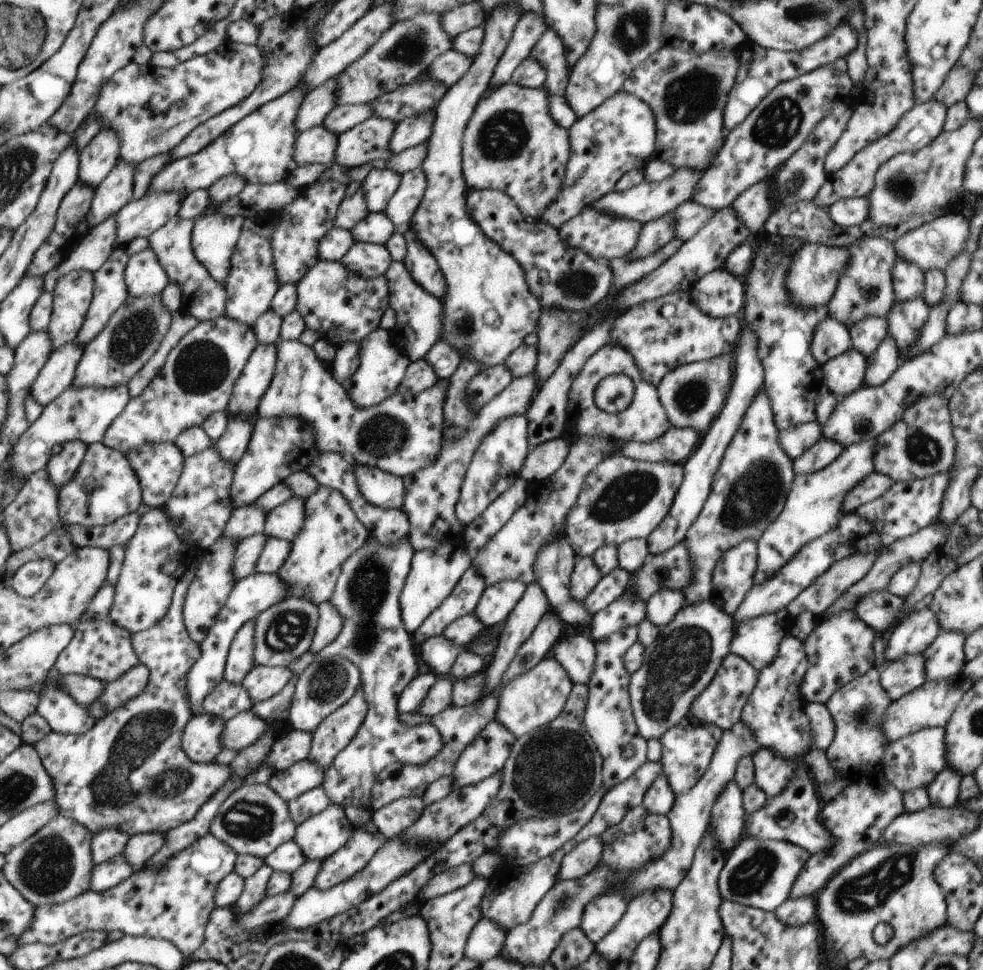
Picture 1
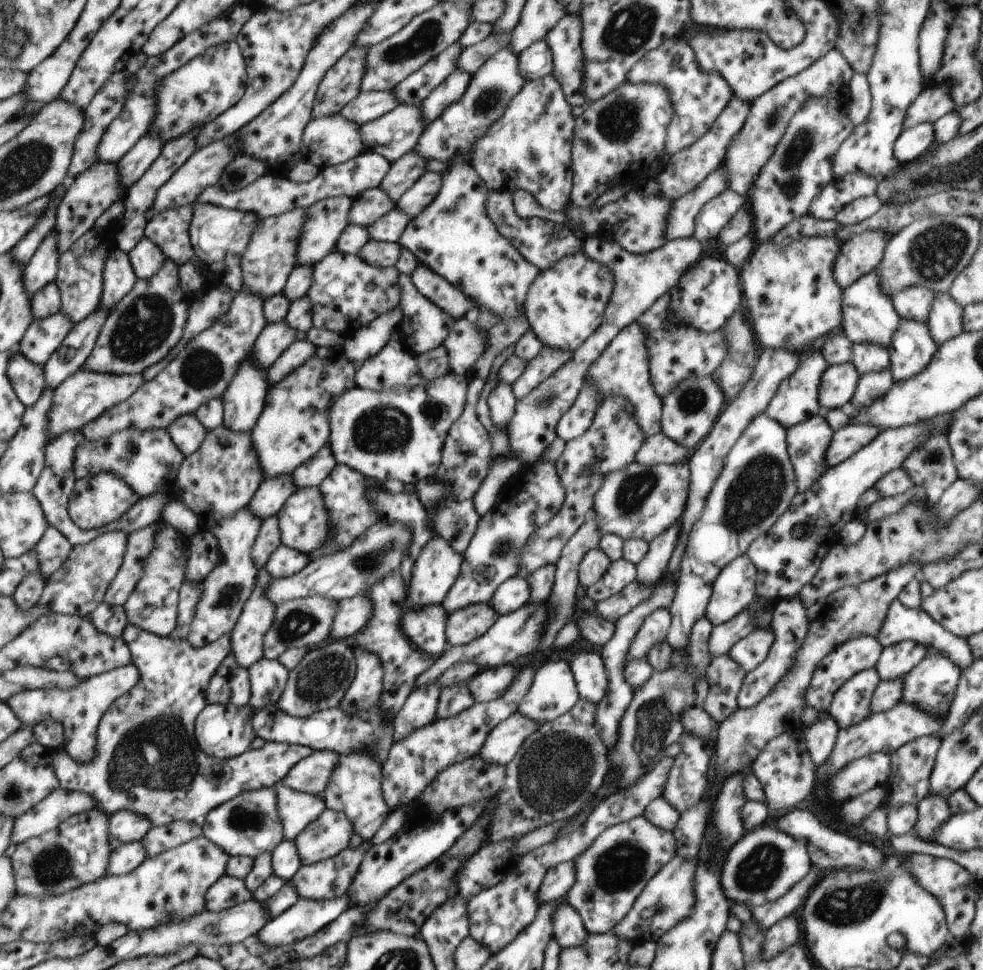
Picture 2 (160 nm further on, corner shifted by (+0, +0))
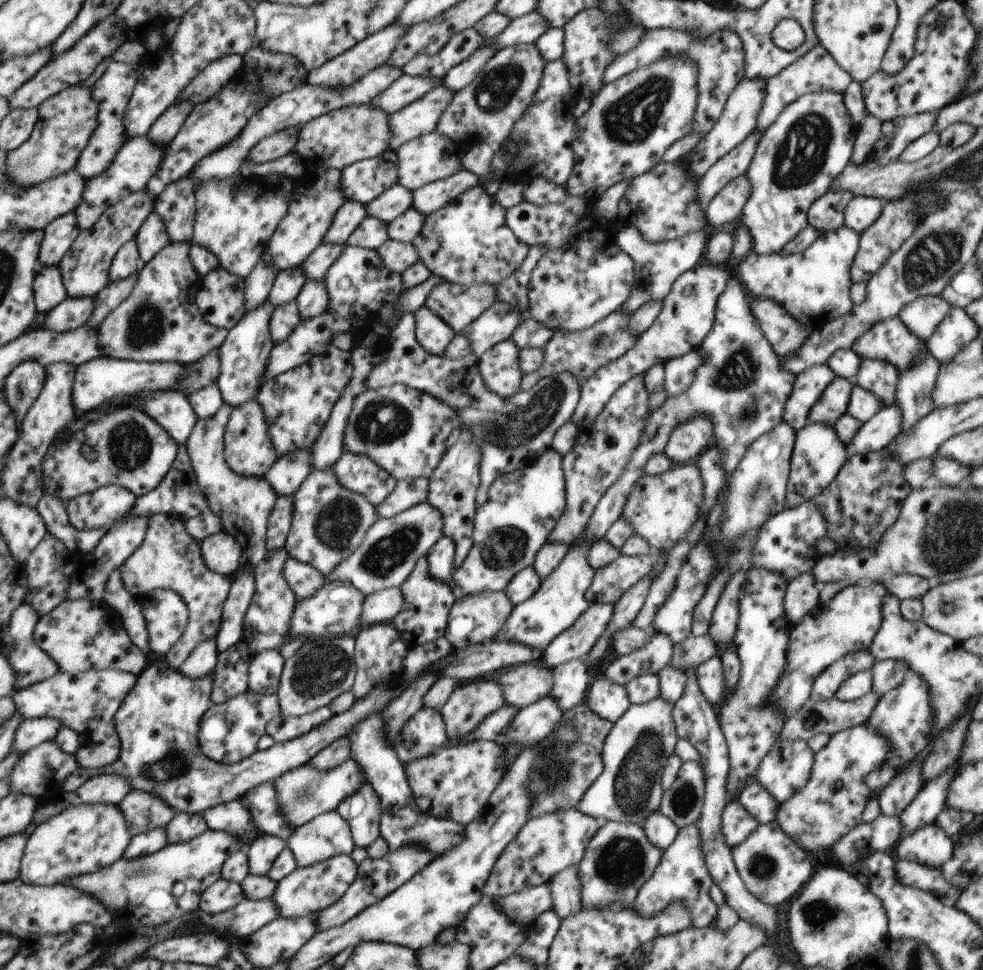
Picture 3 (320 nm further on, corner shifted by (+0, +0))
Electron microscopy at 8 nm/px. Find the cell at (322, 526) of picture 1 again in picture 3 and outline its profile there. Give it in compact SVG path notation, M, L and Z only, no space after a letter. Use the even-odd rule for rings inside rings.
M344 451L333 468L341 485L362 493L378 506L394 490L397 480L366 455Z

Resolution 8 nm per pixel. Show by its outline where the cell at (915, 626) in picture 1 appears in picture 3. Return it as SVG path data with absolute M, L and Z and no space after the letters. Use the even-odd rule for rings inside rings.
M895 660L875 661L871 669L872 691L879 697L900 686L905 674L910 671L909 666L904 661Z

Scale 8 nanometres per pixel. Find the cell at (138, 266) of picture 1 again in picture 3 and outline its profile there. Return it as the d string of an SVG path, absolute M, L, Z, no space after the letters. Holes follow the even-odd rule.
M154 211L145 218L136 233L135 240L141 265L152 260L160 252L160 249L171 241L162 217Z

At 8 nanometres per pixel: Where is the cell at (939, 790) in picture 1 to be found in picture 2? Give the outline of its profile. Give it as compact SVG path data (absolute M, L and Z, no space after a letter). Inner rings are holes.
M927 795L917 806L918 820L914 825L914 834L926 843L931 842L937 829L946 824L951 817L947 799Z

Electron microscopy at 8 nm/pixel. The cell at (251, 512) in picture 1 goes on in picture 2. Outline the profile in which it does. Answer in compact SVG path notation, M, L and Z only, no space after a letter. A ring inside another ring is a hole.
M291 474L264 479L250 499L248 507L255 515L264 520L269 516L277 515L296 490L297 486Z

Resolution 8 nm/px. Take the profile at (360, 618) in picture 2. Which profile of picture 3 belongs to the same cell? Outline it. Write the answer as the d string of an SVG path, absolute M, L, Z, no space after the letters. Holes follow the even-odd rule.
M400 587L382 589L365 596L361 614L361 626L376 623L391 623L402 610L404 595Z

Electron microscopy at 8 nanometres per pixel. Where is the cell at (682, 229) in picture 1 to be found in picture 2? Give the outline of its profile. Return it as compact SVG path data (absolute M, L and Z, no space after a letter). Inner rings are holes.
M727 188L725 191L722 191L718 196L715 196L712 200L704 204L703 209L700 210L698 216L696 216L693 236L707 246L708 242L717 238L717 234L720 230L730 222L730 219L736 214L738 209L743 207L745 202L747 202L745 198L732 189Z

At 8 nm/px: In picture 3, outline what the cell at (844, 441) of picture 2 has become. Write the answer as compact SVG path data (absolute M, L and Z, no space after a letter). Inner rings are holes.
M894 404L882 408L857 430L852 442L846 445L847 458L886 449L902 432L902 411Z

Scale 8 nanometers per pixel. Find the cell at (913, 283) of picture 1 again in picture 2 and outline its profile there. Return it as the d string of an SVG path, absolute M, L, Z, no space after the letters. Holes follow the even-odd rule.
M909 287L896 293L891 301L902 319L918 321L926 325L934 299L934 291L922 287Z

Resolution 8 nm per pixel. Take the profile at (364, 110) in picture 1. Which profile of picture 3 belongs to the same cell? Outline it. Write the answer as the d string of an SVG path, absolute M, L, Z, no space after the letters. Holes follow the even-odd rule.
M403 73L382 94L373 98L370 104L391 115L442 84L444 84L444 78L438 80L430 75L412 76Z

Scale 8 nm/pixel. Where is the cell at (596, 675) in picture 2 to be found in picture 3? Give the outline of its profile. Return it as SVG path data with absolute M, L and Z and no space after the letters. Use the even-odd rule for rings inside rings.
M599 672L586 692L586 706L600 718L614 724L631 705L625 687L611 683Z

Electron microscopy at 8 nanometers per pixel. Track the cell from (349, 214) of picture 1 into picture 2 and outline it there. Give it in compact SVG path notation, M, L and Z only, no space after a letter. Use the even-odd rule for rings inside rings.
M380 188L367 190L352 200L349 224L369 227L387 212L396 209L396 203L388 196L388 193L380 190Z

